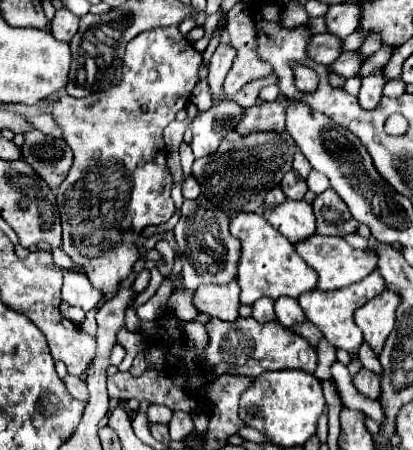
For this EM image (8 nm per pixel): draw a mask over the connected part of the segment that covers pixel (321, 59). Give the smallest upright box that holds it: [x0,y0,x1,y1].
[306,32,342,66]

